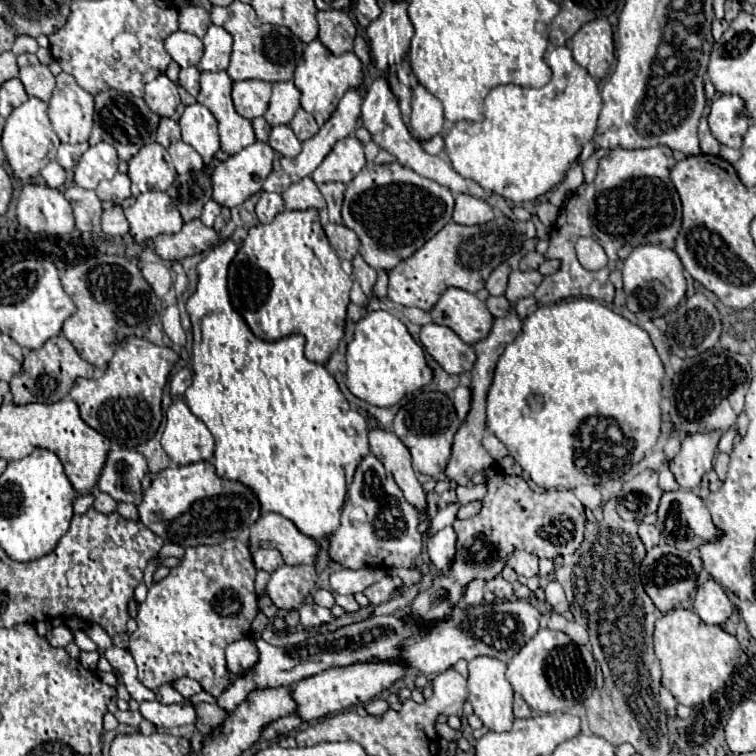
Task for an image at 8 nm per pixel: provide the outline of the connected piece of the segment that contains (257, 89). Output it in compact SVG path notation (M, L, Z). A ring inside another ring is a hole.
M240 80L240 82L234 82L232 100L234 100L234 106L236 106L238 114L252 120L252 118L262 116L266 112L270 92L272 92L270 82L264 82L264 80Z

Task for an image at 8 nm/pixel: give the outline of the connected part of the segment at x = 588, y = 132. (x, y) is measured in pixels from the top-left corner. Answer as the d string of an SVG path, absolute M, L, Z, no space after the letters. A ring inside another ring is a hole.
M560 46L548 52L546 64L552 70L550 84L542 88L524 88L516 84L496 86L486 96L486 116L480 124L462 120L456 122L448 134L444 134L444 148L456 172L468 180L478 182L484 190L512 200L514 204L532 202L564 180L566 172L580 156L582 146L592 140L598 114L604 106L596 80L572 58L572 50L568 46Z

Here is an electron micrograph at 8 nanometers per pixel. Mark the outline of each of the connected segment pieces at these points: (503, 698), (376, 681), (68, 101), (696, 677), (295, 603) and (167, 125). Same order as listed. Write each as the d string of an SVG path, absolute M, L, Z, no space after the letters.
M478 656L470 660L468 670L470 670L468 692L470 702L474 706L474 714L484 722L488 730L508 732L512 728L514 714L512 714L512 684L506 680L506 664L490 656Z
M352 664L348 668L330 668L316 676L304 678L292 690L292 698L298 704L296 716L300 716L302 720L316 720L326 714L346 710L350 706L370 702L382 690L400 680L404 672L406 668L402 664Z
M62 72L56 76L56 88L48 102L52 126L62 142L86 142L92 132L94 100L92 94L82 90L74 76Z
M672 610L656 620L654 630L654 652L662 666L662 684L672 692L672 696L691 708L711 706L711 697L719 689L723 688L731 680L732 670L738 664L738 640L722 630L720 626L710 626L700 620L700 616L692 610Z
M316 562L302 566L280 566L272 572L270 582L266 586L266 594L280 610L298 610L306 596L314 590L318 578Z
M162 118L160 126L158 126L158 142L162 146L168 146L172 142L180 140L180 126L176 120L172 118Z

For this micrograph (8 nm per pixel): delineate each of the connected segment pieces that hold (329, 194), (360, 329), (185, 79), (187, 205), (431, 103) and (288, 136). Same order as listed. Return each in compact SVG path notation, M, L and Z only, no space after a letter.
M326 182L326 184L320 184L318 188L320 188L322 196L326 198L330 222L340 224L342 222L340 206L342 206L342 200L344 200L344 184L342 182Z
M386 310L368 312L362 320L356 322L356 332L354 340L348 344L346 362L348 390L356 398L378 408L390 408L398 404L406 394L420 390L434 378L422 346L416 344L416 340L410 336L404 322Z
M190 66L190 68L180 70L178 84L184 86L192 96L198 96L198 92L200 92L200 72L198 72L198 68Z
M212 158L210 164L206 164L202 170L192 172L190 180L186 180L186 176L178 176L174 180L174 184L166 190L172 196L176 208L180 210L180 214L186 222L200 218L204 204L212 198L212 192L214 192L212 190L212 172L218 166L220 166L220 160Z
M422 84L412 88L412 116L410 126L414 130L414 136L420 140L428 140L434 134L442 130L444 114L440 100L428 92Z
M272 126L270 132L270 146L280 152L282 156L294 158L300 154L300 140L296 138L296 134L290 130L290 126Z

